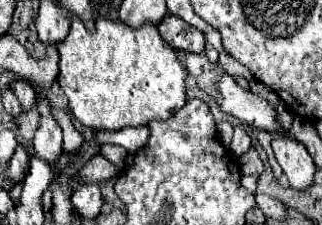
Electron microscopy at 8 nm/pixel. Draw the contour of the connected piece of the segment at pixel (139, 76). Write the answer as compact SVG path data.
M72 17L70 33L58 45L58 53L60 53L58 83L68 97L74 117L90 129L116 131L124 127L146 125L154 119L172 117L186 103L186 87L184 87L186 69L180 65L176 51L164 43L158 29L152 25L144 25L134 31L120 21L98 19L96 33L90 33L78 17Z

